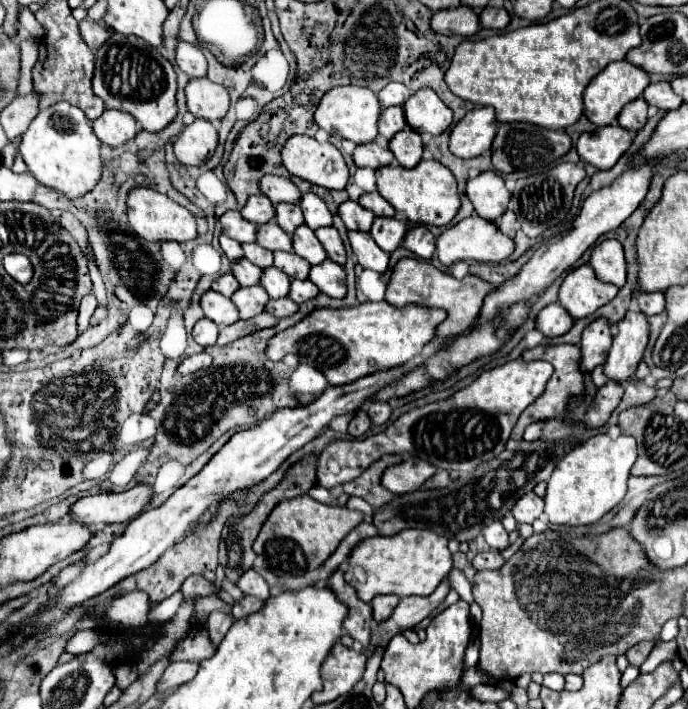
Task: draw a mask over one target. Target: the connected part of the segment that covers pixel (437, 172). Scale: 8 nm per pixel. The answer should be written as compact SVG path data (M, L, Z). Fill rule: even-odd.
M421 160L415 168L403 166L383 166L377 170L377 190L379 194L413 224L433 224L445 226L453 220L461 206L455 176L437 160Z

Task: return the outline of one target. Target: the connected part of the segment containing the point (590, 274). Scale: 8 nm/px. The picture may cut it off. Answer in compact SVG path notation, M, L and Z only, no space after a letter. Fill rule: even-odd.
M585 264L569 272L559 290L559 304L575 318L591 316L597 308L609 304L617 296L619 288L601 282L595 270Z

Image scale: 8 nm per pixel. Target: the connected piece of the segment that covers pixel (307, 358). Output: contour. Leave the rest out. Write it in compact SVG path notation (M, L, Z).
M365 302L341 310L321 308L303 318L293 328L287 328L271 338L267 346L267 358L277 362L287 354L295 354L301 364L321 370L331 386L343 386L367 374L391 370L393 366L403 366L417 358L423 346L435 338L435 328L445 318L445 310L423 308L417 304L395 308L389 302Z

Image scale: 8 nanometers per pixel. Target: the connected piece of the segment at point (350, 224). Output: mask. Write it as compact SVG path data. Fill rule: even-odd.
M343 202L339 206L339 216L343 218L347 230L361 230L361 232L369 232L371 230L371 222L375 220L375 214L371 214L369 210L365 210L363 206L359 206L357 202Z

